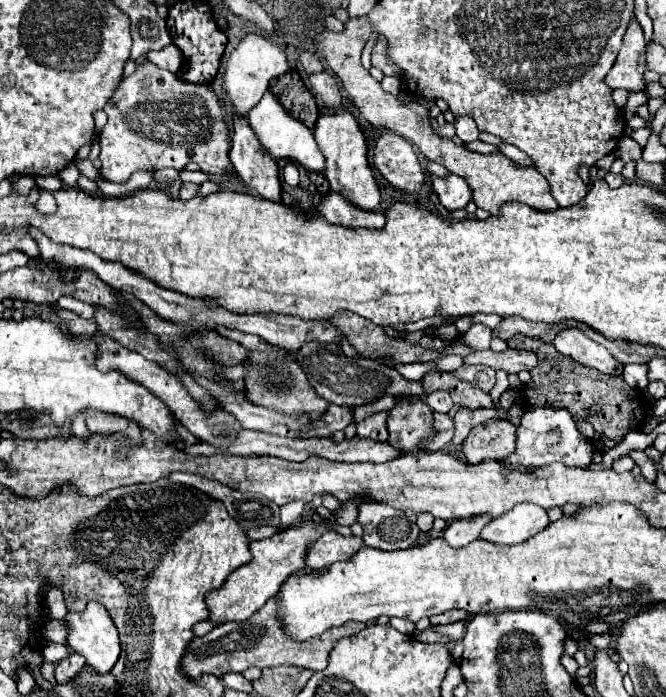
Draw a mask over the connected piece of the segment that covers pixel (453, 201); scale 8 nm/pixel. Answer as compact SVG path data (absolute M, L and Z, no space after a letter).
M450 174L448 178L432 176L432 188L440 196L440 204L450 212L466 208L466 204L472 200L470 186L456 174Z

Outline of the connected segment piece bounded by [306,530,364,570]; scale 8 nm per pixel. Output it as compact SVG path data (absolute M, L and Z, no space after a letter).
M326 530L316 544L310 544L306 554L306 568L318 570L322 566L330 566L336 560L348 560L356 550L360 550L364 544L360 538L350 536L344 538L332 530Z

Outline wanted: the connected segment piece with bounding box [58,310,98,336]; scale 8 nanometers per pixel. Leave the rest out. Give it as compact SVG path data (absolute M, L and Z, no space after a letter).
M58 310L58 316L64 320L68 332L74 334L74 336L94 334L98 330L98 324L94 320L82 320L82 316L78 316L78 314L70 312L70 310Z

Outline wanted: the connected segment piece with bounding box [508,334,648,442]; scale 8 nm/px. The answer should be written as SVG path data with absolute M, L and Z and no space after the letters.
M512 336L508 340L508 346L534 350L538 354L538 364L542 364L532 370L532 382L526 384L526 406L566 408L576 420L590 422L596 432L604 434L614 442L620 442L630 430L642 426L648 412L648 404L644 402L642 408L640 396L624 382L622 376L606 376L604 372L582 366L572 358L562 356L554 348L554 344L546 344L544 340L536 340L530 336Z

